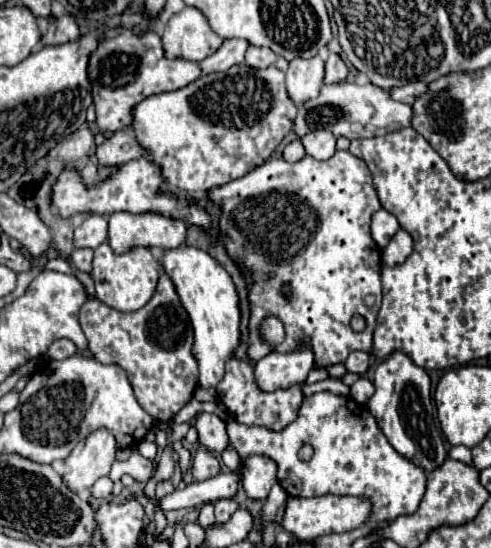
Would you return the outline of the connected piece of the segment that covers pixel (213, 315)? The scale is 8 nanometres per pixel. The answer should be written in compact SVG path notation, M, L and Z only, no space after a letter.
M181 245L177 249L163 249L159 263L163 271L171 277L175 291L189 313L193 331L195 331L195 347L193 353L199 361L199 385L209 389L217 387L225 373L225 361L233 355L239 343L239 295L229 273L203 249Z

